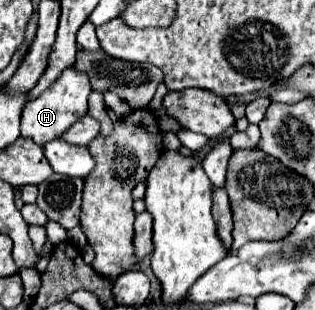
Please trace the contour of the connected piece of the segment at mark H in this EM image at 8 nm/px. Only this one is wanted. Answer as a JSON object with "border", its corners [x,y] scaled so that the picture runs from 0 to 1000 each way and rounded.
{"border":[[[213,216],[156,287],[143,287],[124,313],[79,332],[73,371],[67,371],[67,435],[98,442],[111,461],[143,468],[149,455],[181,448],[213,410],[225,410],[244,384],[257,384],[276,365],[276,313],[289,300],[283,248],[238,216]]]}

